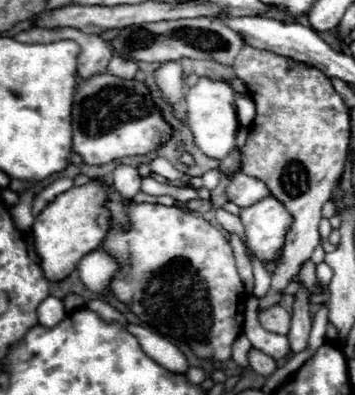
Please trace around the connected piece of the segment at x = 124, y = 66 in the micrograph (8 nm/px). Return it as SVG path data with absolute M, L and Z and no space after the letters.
M115 55L115 57L109 61L107 73L109 73L109 75L117 75L117 77L121 77L121 79L133 79L135 73L137 73L137 63L135 63L133 59L123 59L123 57Z

